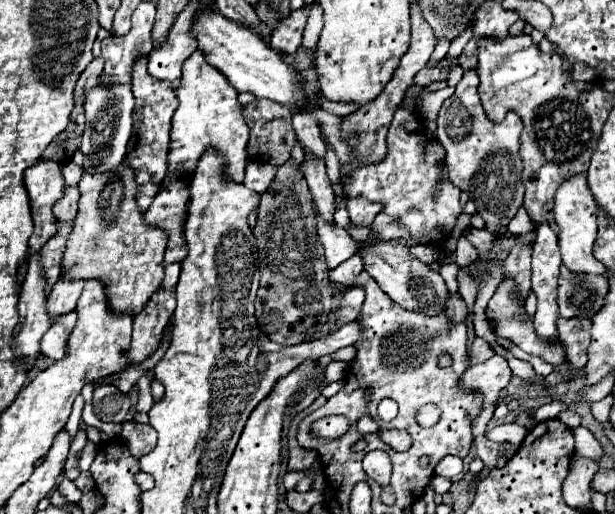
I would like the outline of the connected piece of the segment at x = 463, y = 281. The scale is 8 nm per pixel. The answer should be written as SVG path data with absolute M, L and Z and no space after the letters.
M461 268L459 274L457 274L457 282L459 282L459 294L463 296L463 300L467 302L467 308L469 308L469 318L467 318L467 320L473 322L473 318L475 318L475 314L473 314L473 304L475 304L475 296L477 296L477 286L475 286L471 274L465 272L463 268Z

